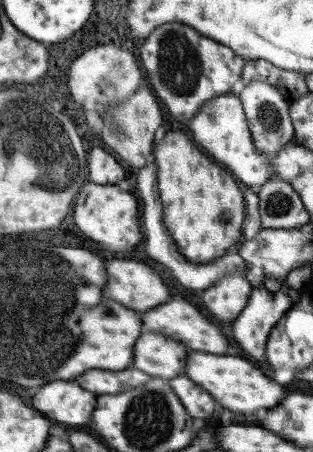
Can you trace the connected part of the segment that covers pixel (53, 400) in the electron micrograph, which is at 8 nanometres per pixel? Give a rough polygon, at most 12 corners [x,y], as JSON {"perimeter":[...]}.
{"perimeter":[[49,382],[31,406],[49,420],[86,430],[95,394]]}

